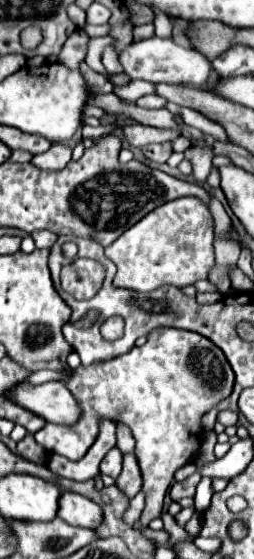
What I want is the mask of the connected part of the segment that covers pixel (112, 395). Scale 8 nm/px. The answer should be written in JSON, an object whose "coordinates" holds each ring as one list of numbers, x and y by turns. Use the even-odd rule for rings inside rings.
{"coordinates":[[157,327,147,335,147,343,143,347,133,347,129,353,119,355,109,361,101,361,95,365,79,365,73,377,67,381,69,391,79,399,83,407,81,419,73,427,65,425,45,425,45,429,35,433,37,443,47,449,49,453,59,453,71,461,79,461,99,433,99,421,109,419,115,423,123,423,131,429,137,447,135,455,141,467,143,477,143,491,147,495,145,509,141,513,141,523,149,525,151,519,161,515,163,509,163,495,173,483,173,473,187,463,193,463,199,457,201,443,203,443,203,415,217,407,223,399,227,399,233,391,235,373,223,359,213,359,213,355,223,355,219,347,215,347,209,339,193,331,181,331,171,327]]}

